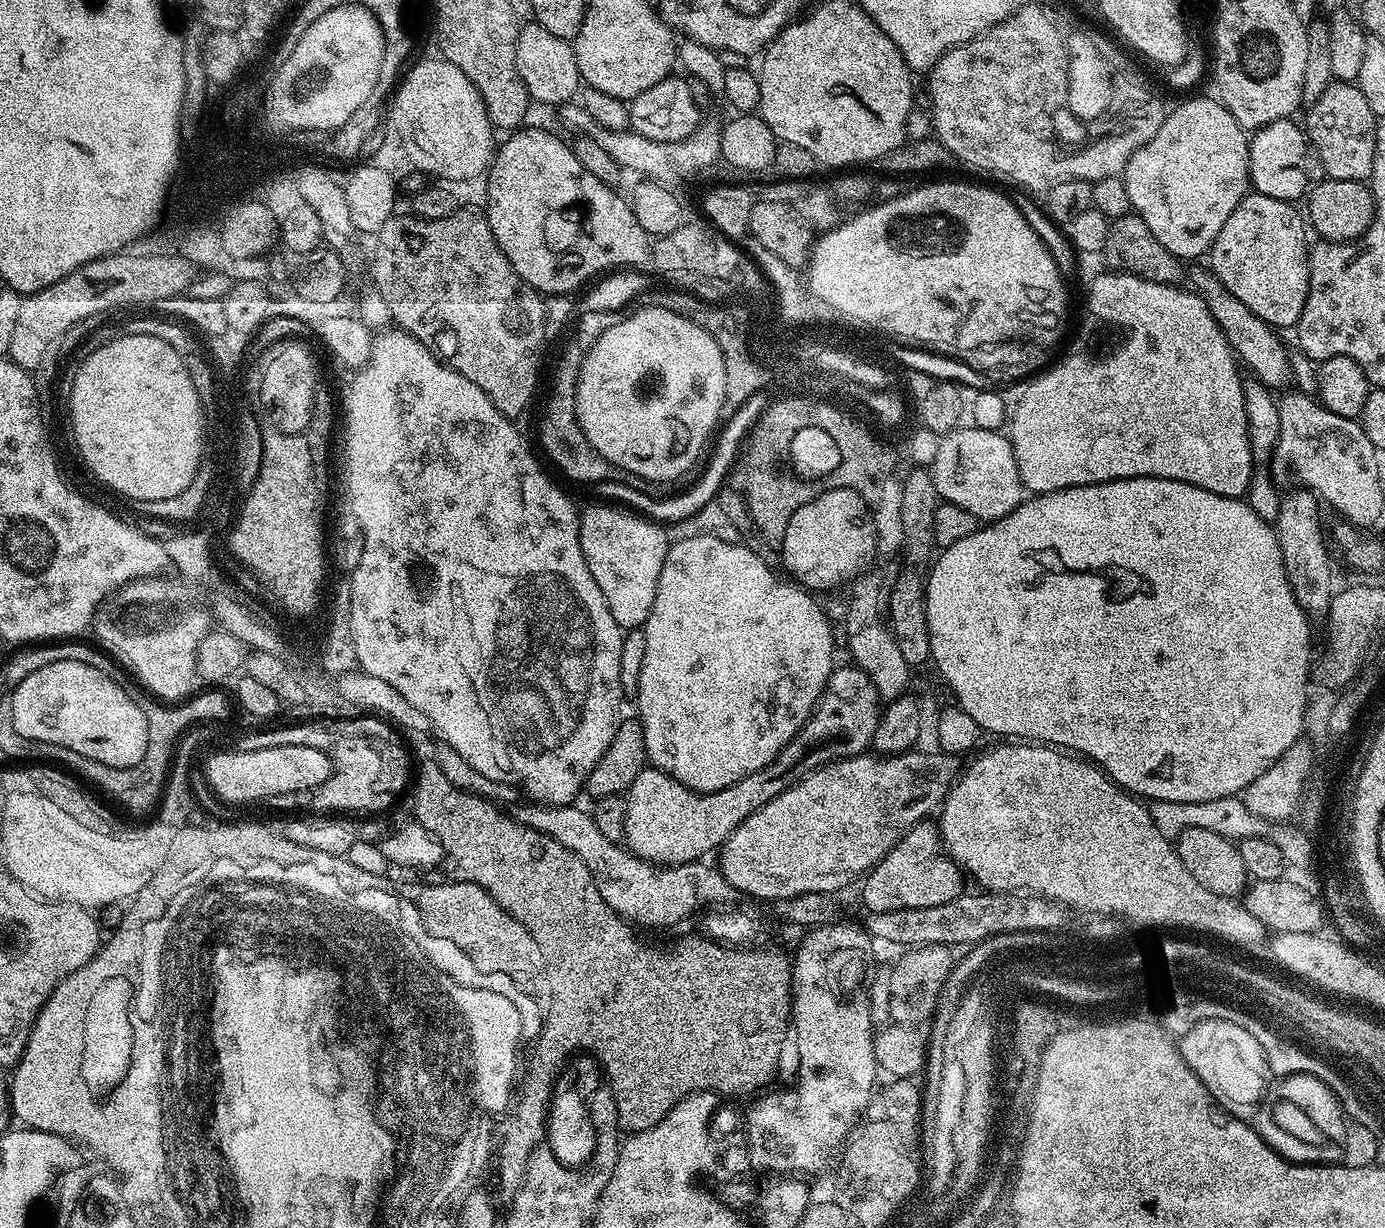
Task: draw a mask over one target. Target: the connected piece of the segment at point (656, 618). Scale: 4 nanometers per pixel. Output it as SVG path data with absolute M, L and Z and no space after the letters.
M715 534L688 536L677 544L675 541L666 554L666 562L658 578L658 594L654 598L650 618L643 626L646 658L642 661L642 674L638 678L638 690L634 703L640 711L638 719L644 728L648 751L647 763L670 774L691 792L710 793L722 790L726 786L734 786L734 782L742 782L742 778L774 762L776 755L800 733L806 721L812 718L812 711L820 701L820 695L824 693L824 688L833 674L832 629L834 628L829 621L829 616L811 591L787 579L779 580L776 574L774 569L766 566L762 558L750 551L744 542L731 544Z

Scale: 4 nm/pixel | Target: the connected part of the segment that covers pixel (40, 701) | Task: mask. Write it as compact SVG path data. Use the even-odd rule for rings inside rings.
M50 662L50 666L34 670L30 678L22 678L10 693L12 725L22 738L66 746L71 754L86 755L107 766L132 767L146 754L148 716L128 690L86 662Z

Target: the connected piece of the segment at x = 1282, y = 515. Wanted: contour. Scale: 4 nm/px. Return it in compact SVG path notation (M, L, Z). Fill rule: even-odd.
M1295 489L1288 496L1287 494L1281 499L1279 506L1279 515L1274 521L1274 536L1276 543L1280 548L1281 562L1286 565L1286 570L1292 576L1292 582L1296 586L1296 592L1304 606L1308 610L1322 610L1326 606L1326 598L1334 592L1332 585L1332 572L1330 570L1330 560L1328 550L1322 534L1322 524L1320 522L1319 499L1307 489Z

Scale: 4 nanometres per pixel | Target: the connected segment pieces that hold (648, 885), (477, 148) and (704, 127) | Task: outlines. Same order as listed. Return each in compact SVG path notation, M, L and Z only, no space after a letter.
M519 802L511 805L508 810L509 816L518 821L519 824L526 825L530 829L538 829L540 833L554 838L555 841L560 842L562 846L566 846L576 856L582 858L595 880L595 888L602 895L603 901L630 922L637 925L640 923L648 926L658 926L660 928L674 926L684 921L702 906L710 904L714 905L708 907L726 906L735 903L732 901L738 898L736 888L726 882L719 867L713 865L710 867L704 864L706 862L702 860L673 865L650 863L648 860L643 860L633 855L617 841L606 838L596 826L593 815L589 811L580 810L576 804L544 805L535 802L527 803Z
M443 58L435 59L413 63L399 81L390 100L396 105L396 124L403 133L411 160L418 166L417 173L431 177L438 172L448 182L483 177L494 155L494 129L488 119L488 108L474 82L458 66Z
M569 102L559 109L560 120L576 134L590 134L599 146L613 156L614 162L629 173L637 172L640 178L651 178L655 183L665 186L677 186L683 180L692 180L699 172L712 168L720 160L720 129L721 125L701 123L694 134L682 138L678 142L654 142L642 134L633 132L615 132L605 128L597 128L590 114L579 103Z

